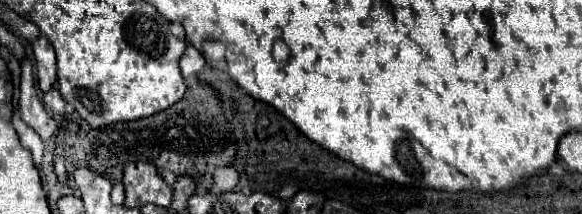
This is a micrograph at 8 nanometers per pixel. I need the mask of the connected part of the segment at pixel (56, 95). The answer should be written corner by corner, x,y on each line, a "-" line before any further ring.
54,87
50,93
44,95
44,103
56,113
56,115
64,115
66,113
66,101
62,99
60,91

